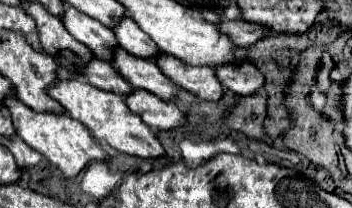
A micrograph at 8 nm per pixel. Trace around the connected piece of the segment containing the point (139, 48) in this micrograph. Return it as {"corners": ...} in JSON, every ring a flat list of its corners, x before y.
{"corners":[[129,17,119,19,113,33,125,51,129,51,131,55,139,55,141,59,151,59,151,55,155,55,155,51,159,51,159,47,155,43,151,43,151,37,147,33,143,33,137,27,137,23]]}

